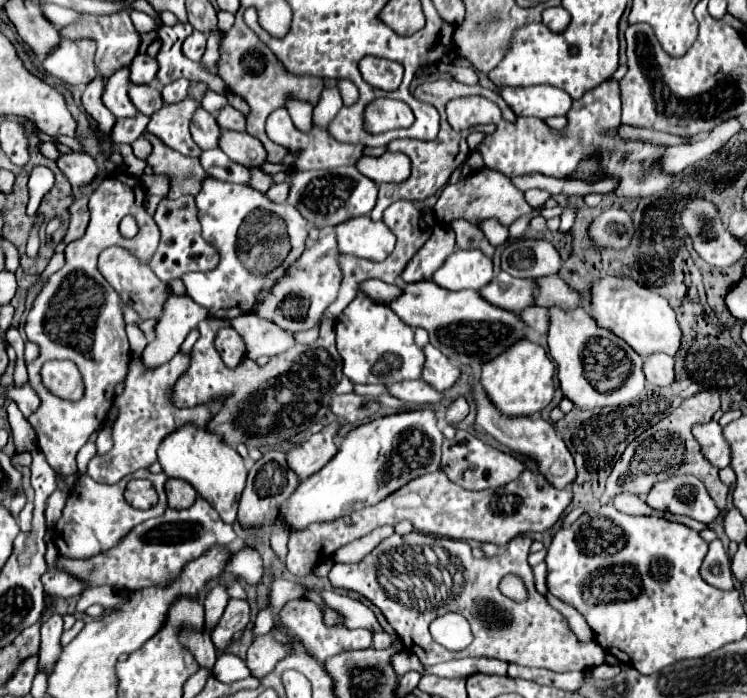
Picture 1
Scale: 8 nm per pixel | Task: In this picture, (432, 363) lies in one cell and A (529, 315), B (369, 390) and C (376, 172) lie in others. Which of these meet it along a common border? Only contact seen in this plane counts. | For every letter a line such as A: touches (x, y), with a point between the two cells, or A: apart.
A: apart
B: apart
C: apart

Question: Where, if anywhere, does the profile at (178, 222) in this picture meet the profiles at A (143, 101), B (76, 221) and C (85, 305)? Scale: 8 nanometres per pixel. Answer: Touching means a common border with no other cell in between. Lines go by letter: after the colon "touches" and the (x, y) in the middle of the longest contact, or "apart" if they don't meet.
A: apart
B: apart
C: touches (158, 240)

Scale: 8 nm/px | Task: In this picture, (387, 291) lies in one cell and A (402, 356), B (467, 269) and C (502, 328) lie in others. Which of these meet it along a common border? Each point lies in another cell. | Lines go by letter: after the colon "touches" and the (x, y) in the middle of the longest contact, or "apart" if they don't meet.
A: touches (371, 298)
B: apart
C: touches (396, 296)

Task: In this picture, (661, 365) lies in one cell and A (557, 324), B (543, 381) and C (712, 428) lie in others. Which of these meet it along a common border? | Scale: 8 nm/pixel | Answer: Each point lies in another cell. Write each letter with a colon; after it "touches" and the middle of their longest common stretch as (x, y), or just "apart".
A: touches (643, 372)
B: apart
C: apart

